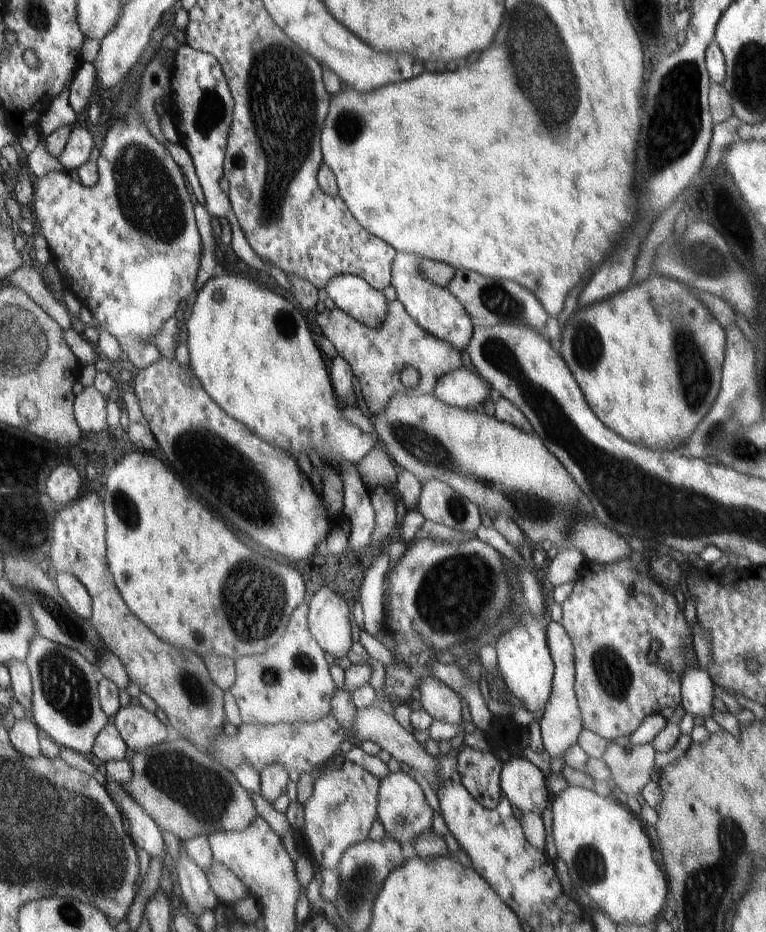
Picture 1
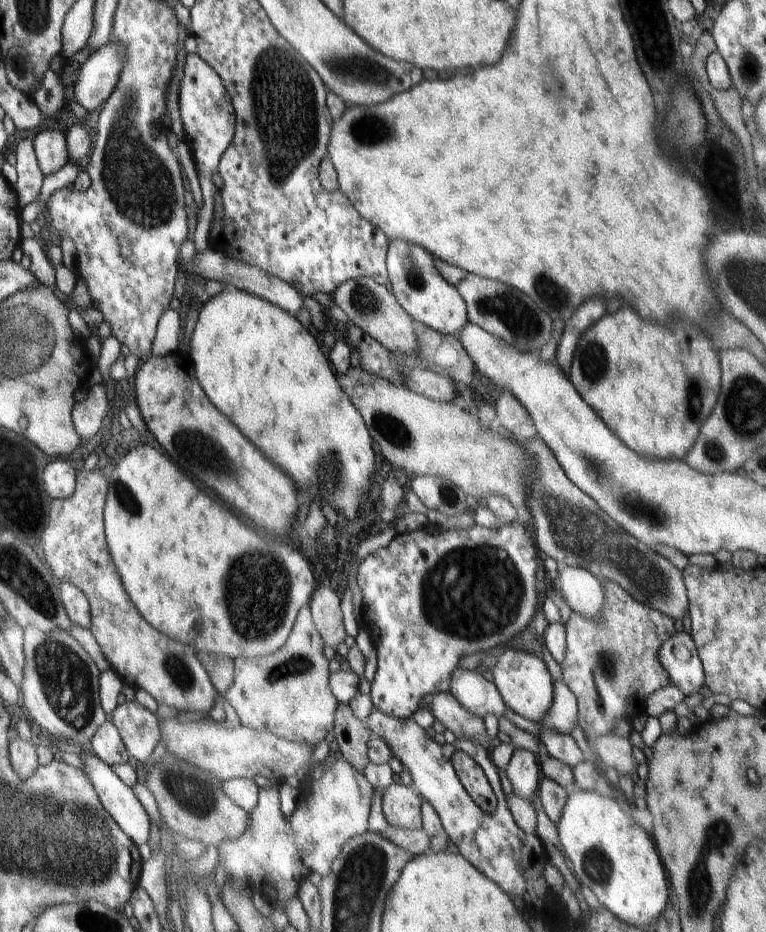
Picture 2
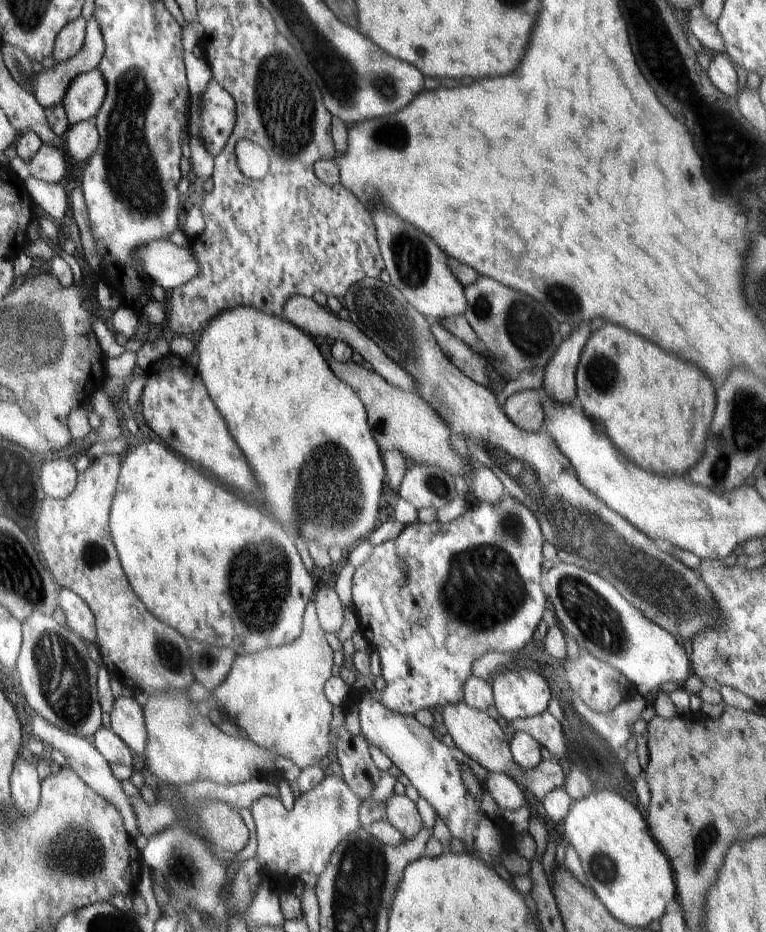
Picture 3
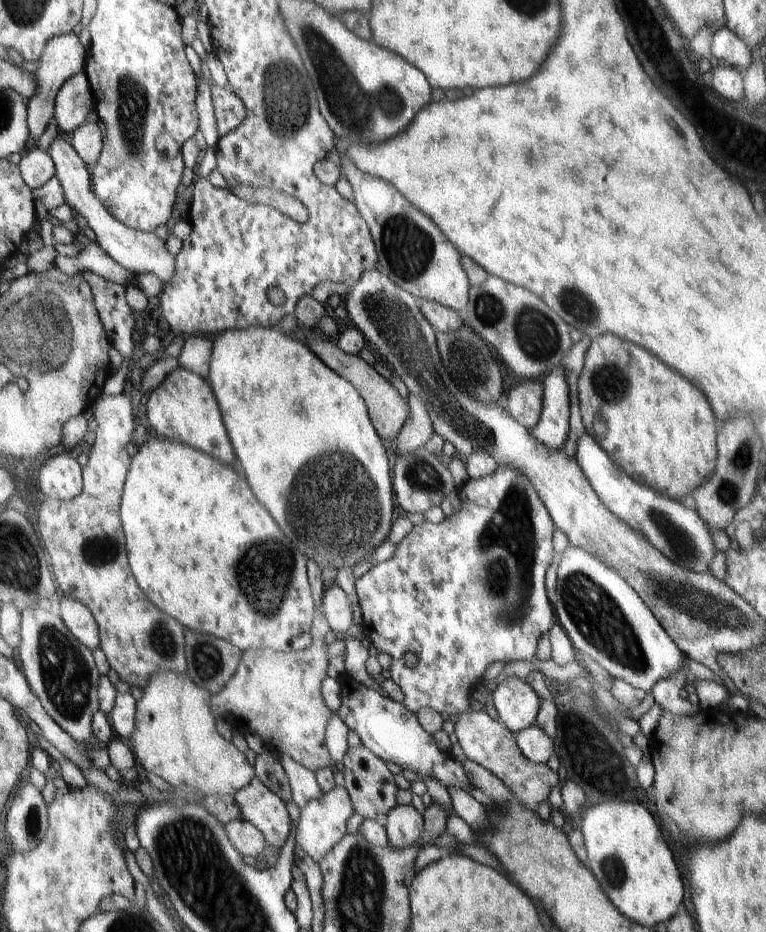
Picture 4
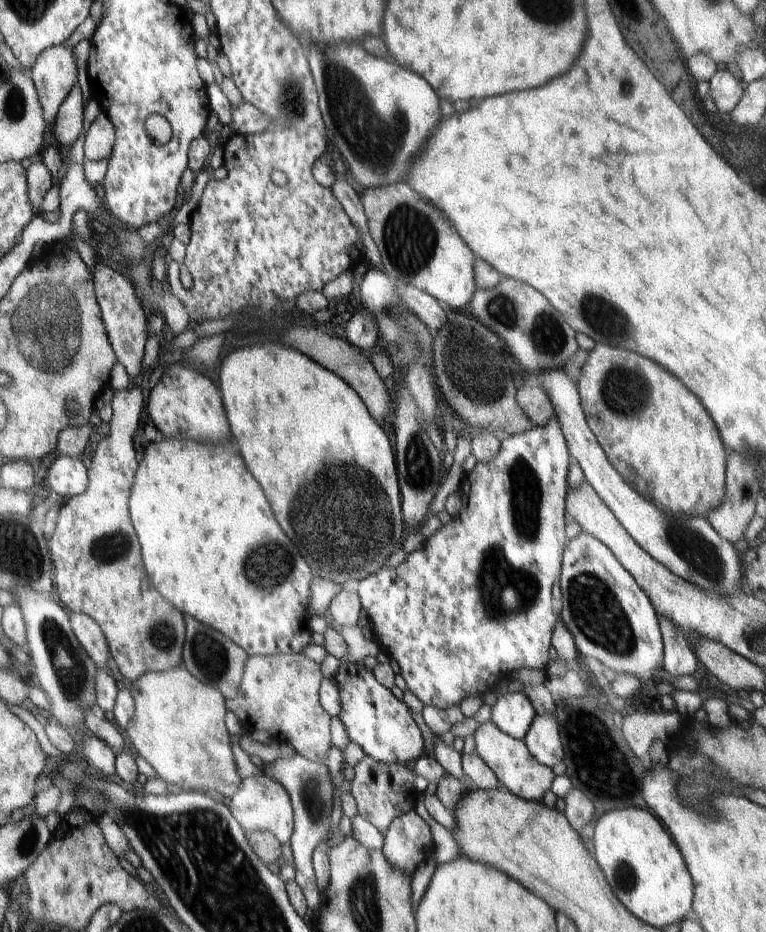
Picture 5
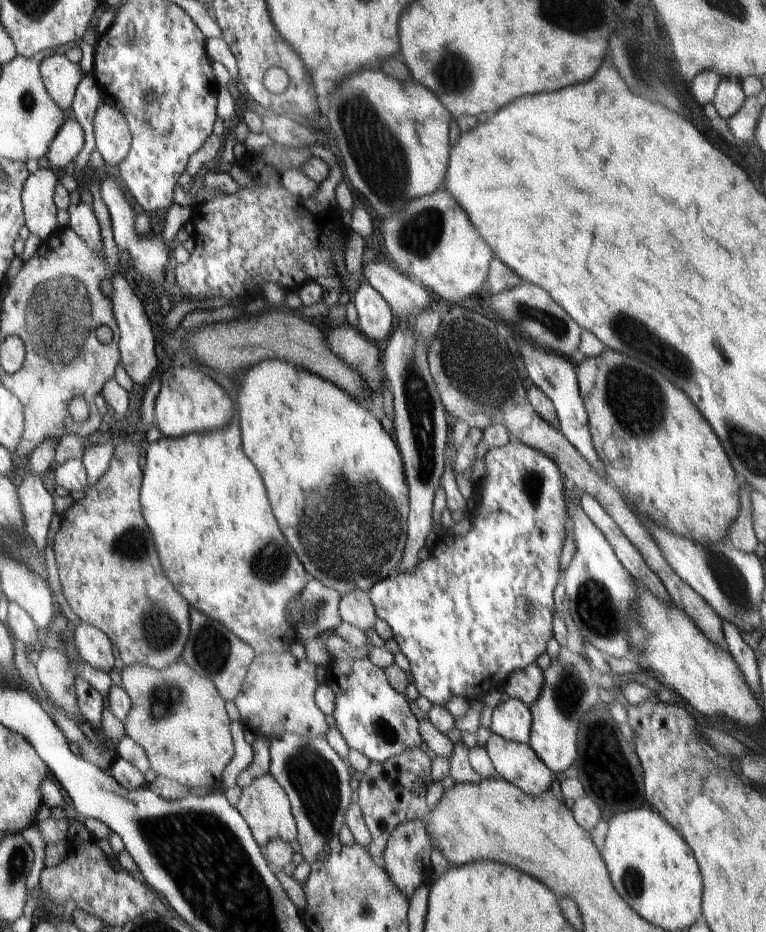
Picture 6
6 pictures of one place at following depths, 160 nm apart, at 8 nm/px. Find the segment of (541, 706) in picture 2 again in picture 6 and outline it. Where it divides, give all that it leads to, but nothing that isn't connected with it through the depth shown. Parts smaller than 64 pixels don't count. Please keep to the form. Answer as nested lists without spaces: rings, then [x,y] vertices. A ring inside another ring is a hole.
[[[516,698],[496,705],[492,712],[492,733],[509,741],[529,744],[533,718],[527,704]]]

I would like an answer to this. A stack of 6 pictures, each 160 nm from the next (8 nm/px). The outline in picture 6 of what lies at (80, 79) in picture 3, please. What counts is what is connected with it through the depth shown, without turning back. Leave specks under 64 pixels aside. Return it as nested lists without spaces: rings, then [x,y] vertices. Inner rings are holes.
[[[71,115],[56,133],[45,157],[54,168],[70,168],[73,160],[80,154],[85,143],[83,128]]]

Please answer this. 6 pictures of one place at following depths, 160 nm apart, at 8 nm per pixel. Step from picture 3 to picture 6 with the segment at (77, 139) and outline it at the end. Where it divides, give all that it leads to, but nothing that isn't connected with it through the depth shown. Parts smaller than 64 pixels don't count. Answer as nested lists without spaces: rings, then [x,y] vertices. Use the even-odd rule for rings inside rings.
[[[102,103],[93,118],[95,148],[104,158],[109,169],[116,168],[128,156],[132,133],[124,115]]]

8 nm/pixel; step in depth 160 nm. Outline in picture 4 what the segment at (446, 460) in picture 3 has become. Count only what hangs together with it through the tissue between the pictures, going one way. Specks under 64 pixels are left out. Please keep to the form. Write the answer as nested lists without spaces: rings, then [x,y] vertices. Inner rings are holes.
[[[308,338],[308,348],[334,372],[337,372],[344,380],[347,380],[360,393],[367,406],[369,417],[380,438],[396,438],[400,429],[404,426],[409,415],[409,404],[400,396],[395,386],[386,379],[375,366],[366,363],[358,355],[351,355],[344,352],[334,342],[322,340],[322,338]]]

